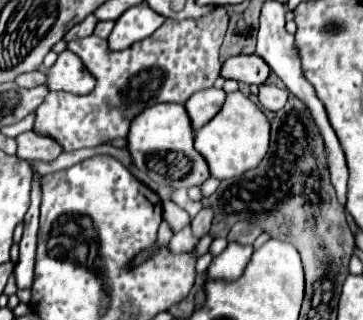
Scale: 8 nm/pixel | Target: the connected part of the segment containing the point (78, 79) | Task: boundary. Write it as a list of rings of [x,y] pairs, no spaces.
[[[65,49],[55,65],[47,73],[47,85],[51,91],[69,91],[85,95],[95,89],[95,77],[83,67],[83,61],[73,51]]]

